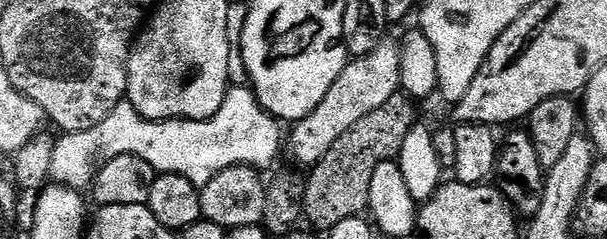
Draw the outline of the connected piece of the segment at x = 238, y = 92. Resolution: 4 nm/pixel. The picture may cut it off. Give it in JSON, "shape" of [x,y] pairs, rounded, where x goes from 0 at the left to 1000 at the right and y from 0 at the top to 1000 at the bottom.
{"shape":[[[382,360],[377,377],[372,381],[367,439],[362,444],[361,469],[351,481],[348,498],[334,502],[316,502],[316,498],[270,498],[265,510],[255,502],[239,498],[232,485],[211,423],[201,423],[196,439],[189,439],[189,456],[183,456],[183,473],[176,490],[170,490],[170,506],[163,506],[163,523],[157,523],[150,540],[137,540],[135,548],[109,548],[99,569],[91,594],[91,657],[84,674],[84,753],[89,770],[104,778],[104,782],[119,782],[122,791],[140,791],[155,762],[157,720],[161,711],[163,686],[168,669],[181,669],[186,661],[196,657],[199,644],[216,644],[226,661],[234,661],[236,674],[245,678],[250,690],[259,724],[267,732],[300,732],[308,741],[316,770],[321,770],[328,791],[338,782],[341,770],[353,749],[367,707],[390,699],[390,695],[405,695],[417,699],[428,715],[440,715],[456,665],[461,632],[466,632],[466,548],[463,565],[465,527],[461,510],[450,494],[450,485],[438,473],[432,456],[430,431],[425,423],[420,393],[417,393],[412,368],[402,364],[386,364]]]}

